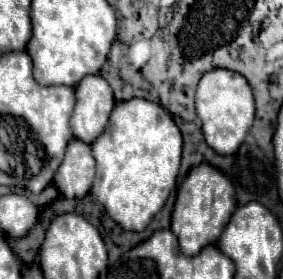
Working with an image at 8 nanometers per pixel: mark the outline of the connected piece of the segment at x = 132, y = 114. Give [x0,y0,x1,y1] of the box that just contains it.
[91,98,183,232]

